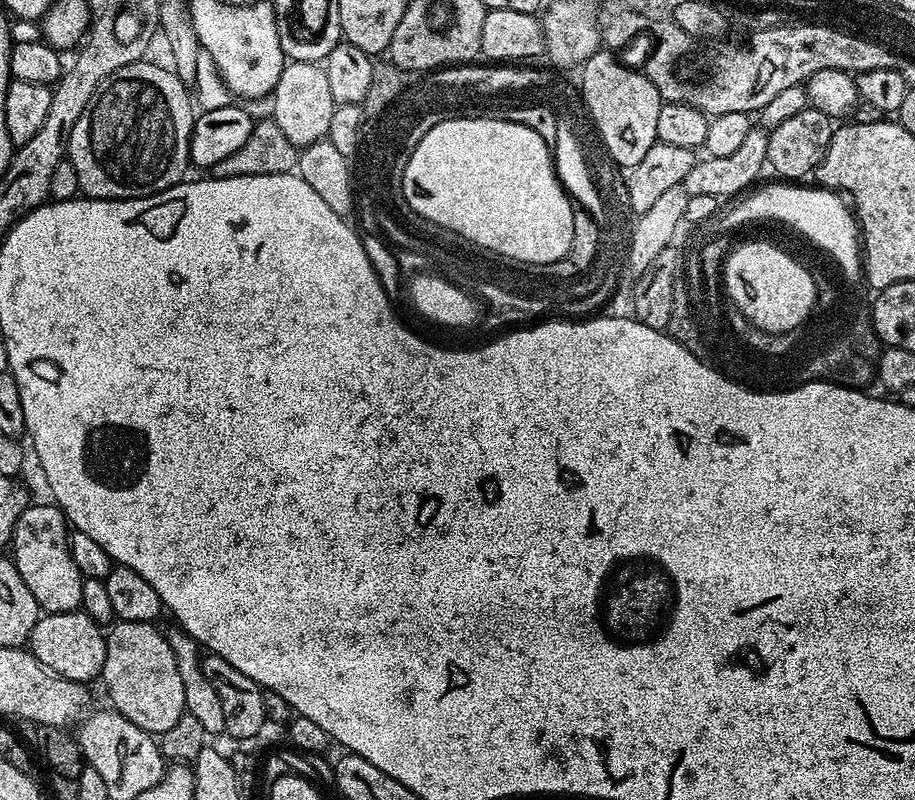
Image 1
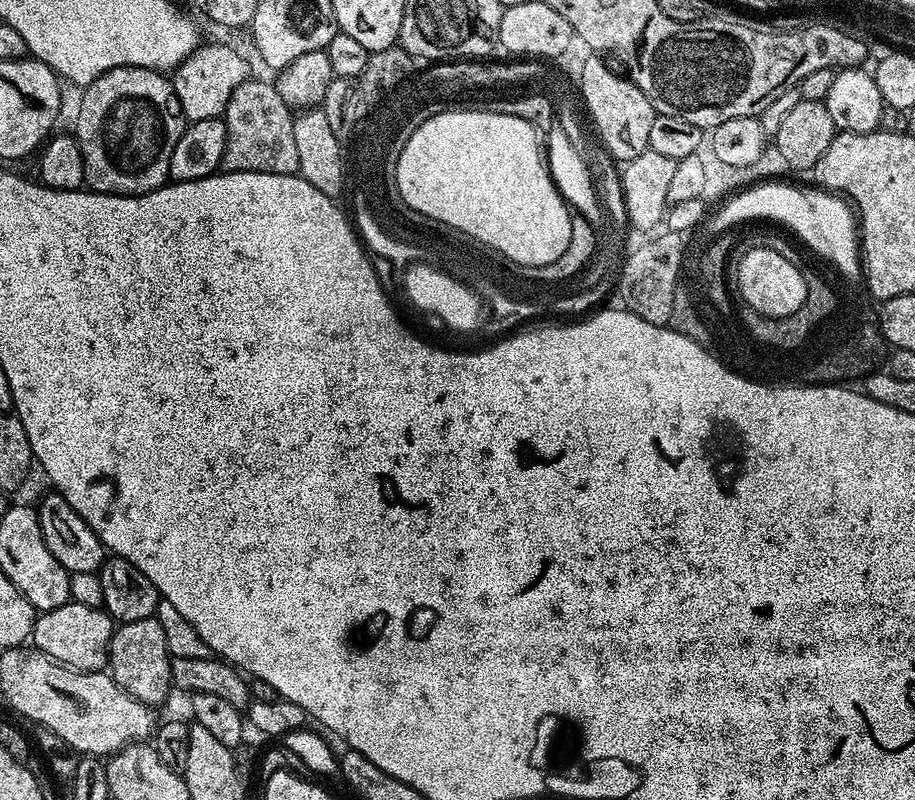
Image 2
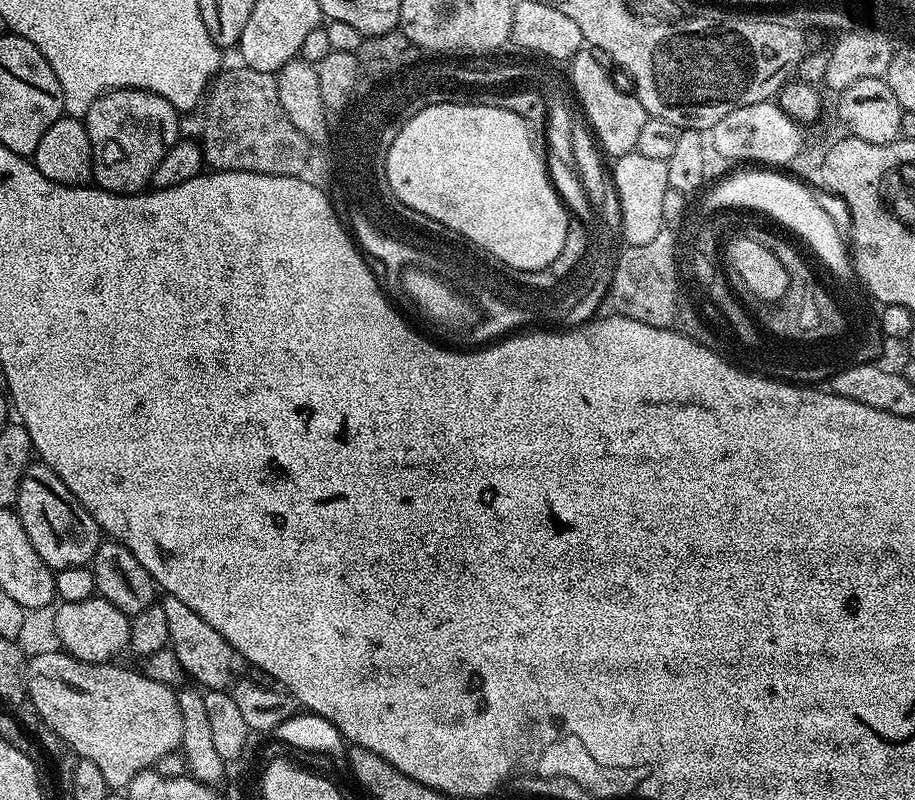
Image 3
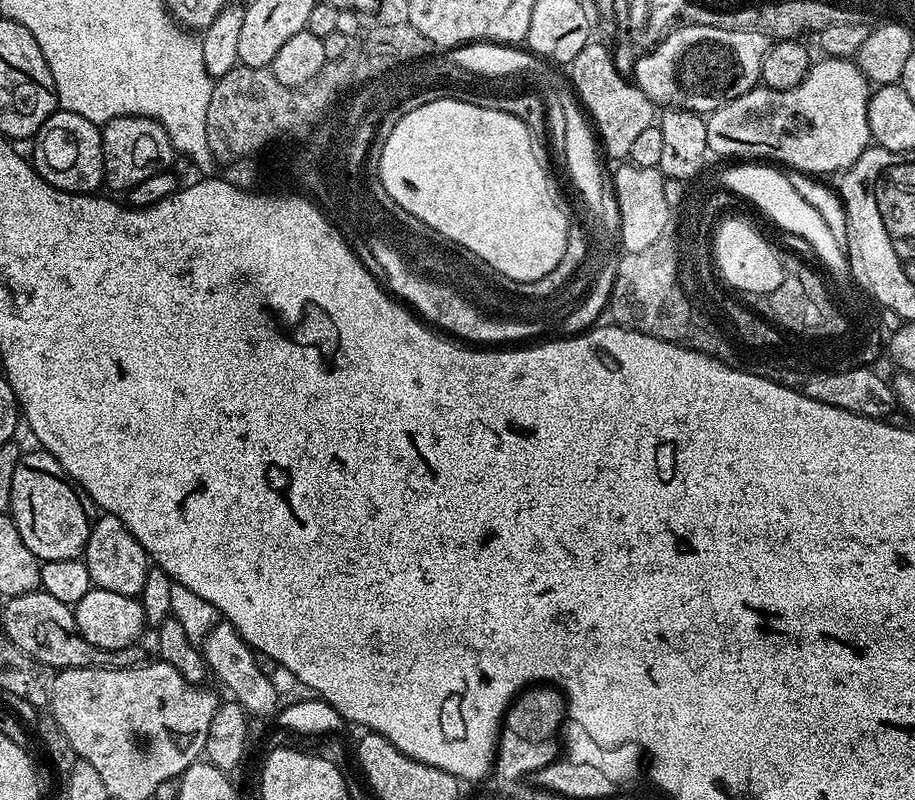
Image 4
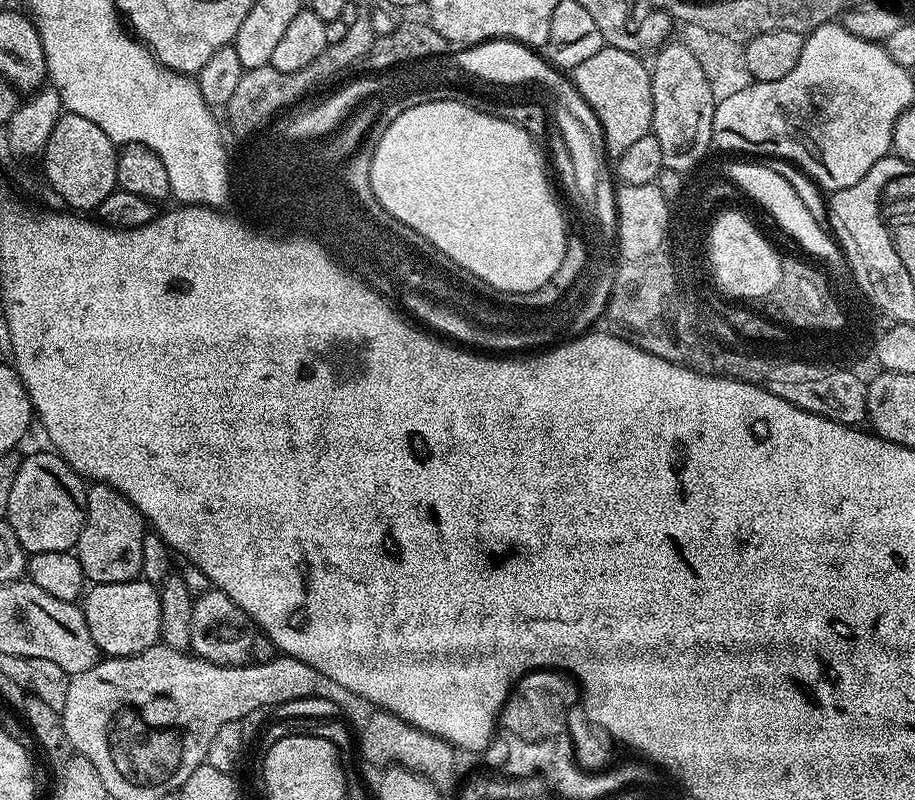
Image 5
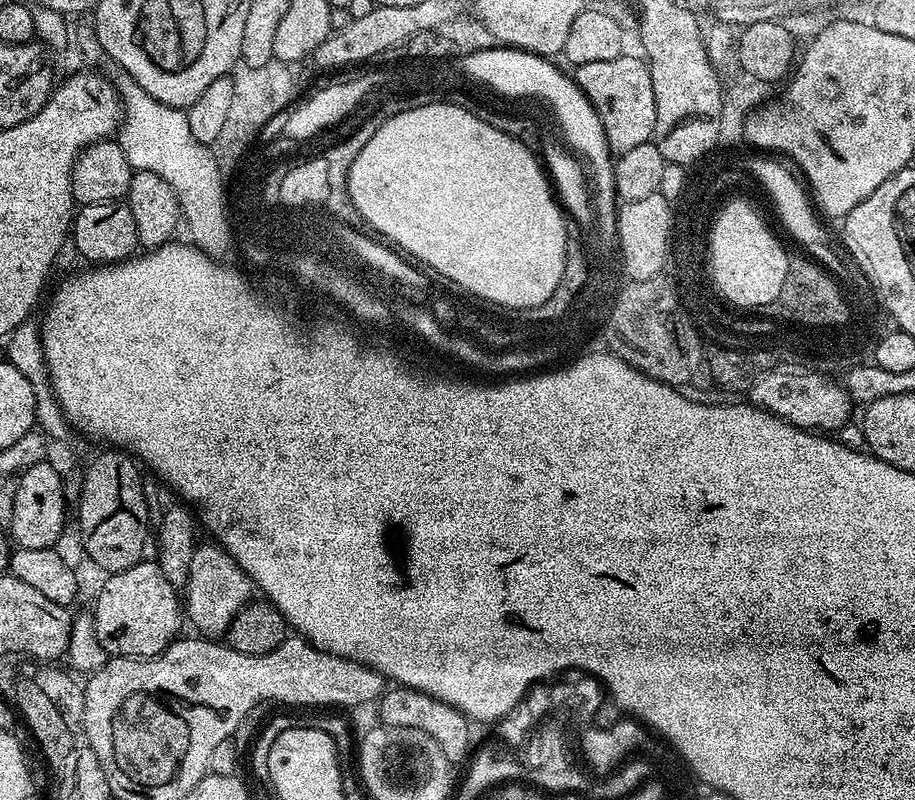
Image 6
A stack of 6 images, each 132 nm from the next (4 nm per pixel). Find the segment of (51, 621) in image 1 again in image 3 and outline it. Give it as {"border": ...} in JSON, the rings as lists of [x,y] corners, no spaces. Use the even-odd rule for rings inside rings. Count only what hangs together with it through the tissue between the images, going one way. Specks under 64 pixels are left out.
{"border":[[[97,594],[82,602],[63,602],[59,607],[60,609],[55,609],[52,621],[54,622],[54,630],[56,631],[59,647],[67,652],[69,656],[91,664],[107,664],[120,658],[116,656],[122,655],[124,650],[126,652],[129,647],[130,618],[125,612],[118,610],[118,606],[114,606],[108,600],[103,600]]]}

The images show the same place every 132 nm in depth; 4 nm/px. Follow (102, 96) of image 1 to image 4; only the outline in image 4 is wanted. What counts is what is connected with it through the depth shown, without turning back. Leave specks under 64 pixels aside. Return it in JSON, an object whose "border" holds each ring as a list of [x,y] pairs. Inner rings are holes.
{"border":[[[119,116],[103,125],[100,137],[102,138],[102,158],[104,159],[104,184],[112,187],[120,194],[127,193],[128,189],[138,186],[138,182],[146,182],[156,172],[162,172],[173,167],[172,156],[174,149],[166,130],[150,116]]]}

